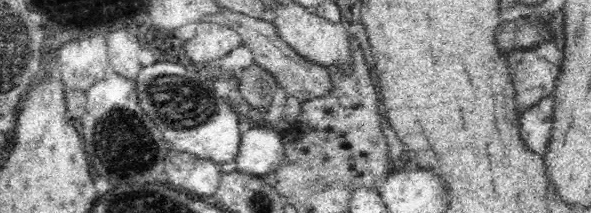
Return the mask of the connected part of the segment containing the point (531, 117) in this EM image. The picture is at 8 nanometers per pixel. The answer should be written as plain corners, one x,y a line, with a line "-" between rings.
550,91
520,114
520,134
532,152
543,154
548,146
554,124
554,94

